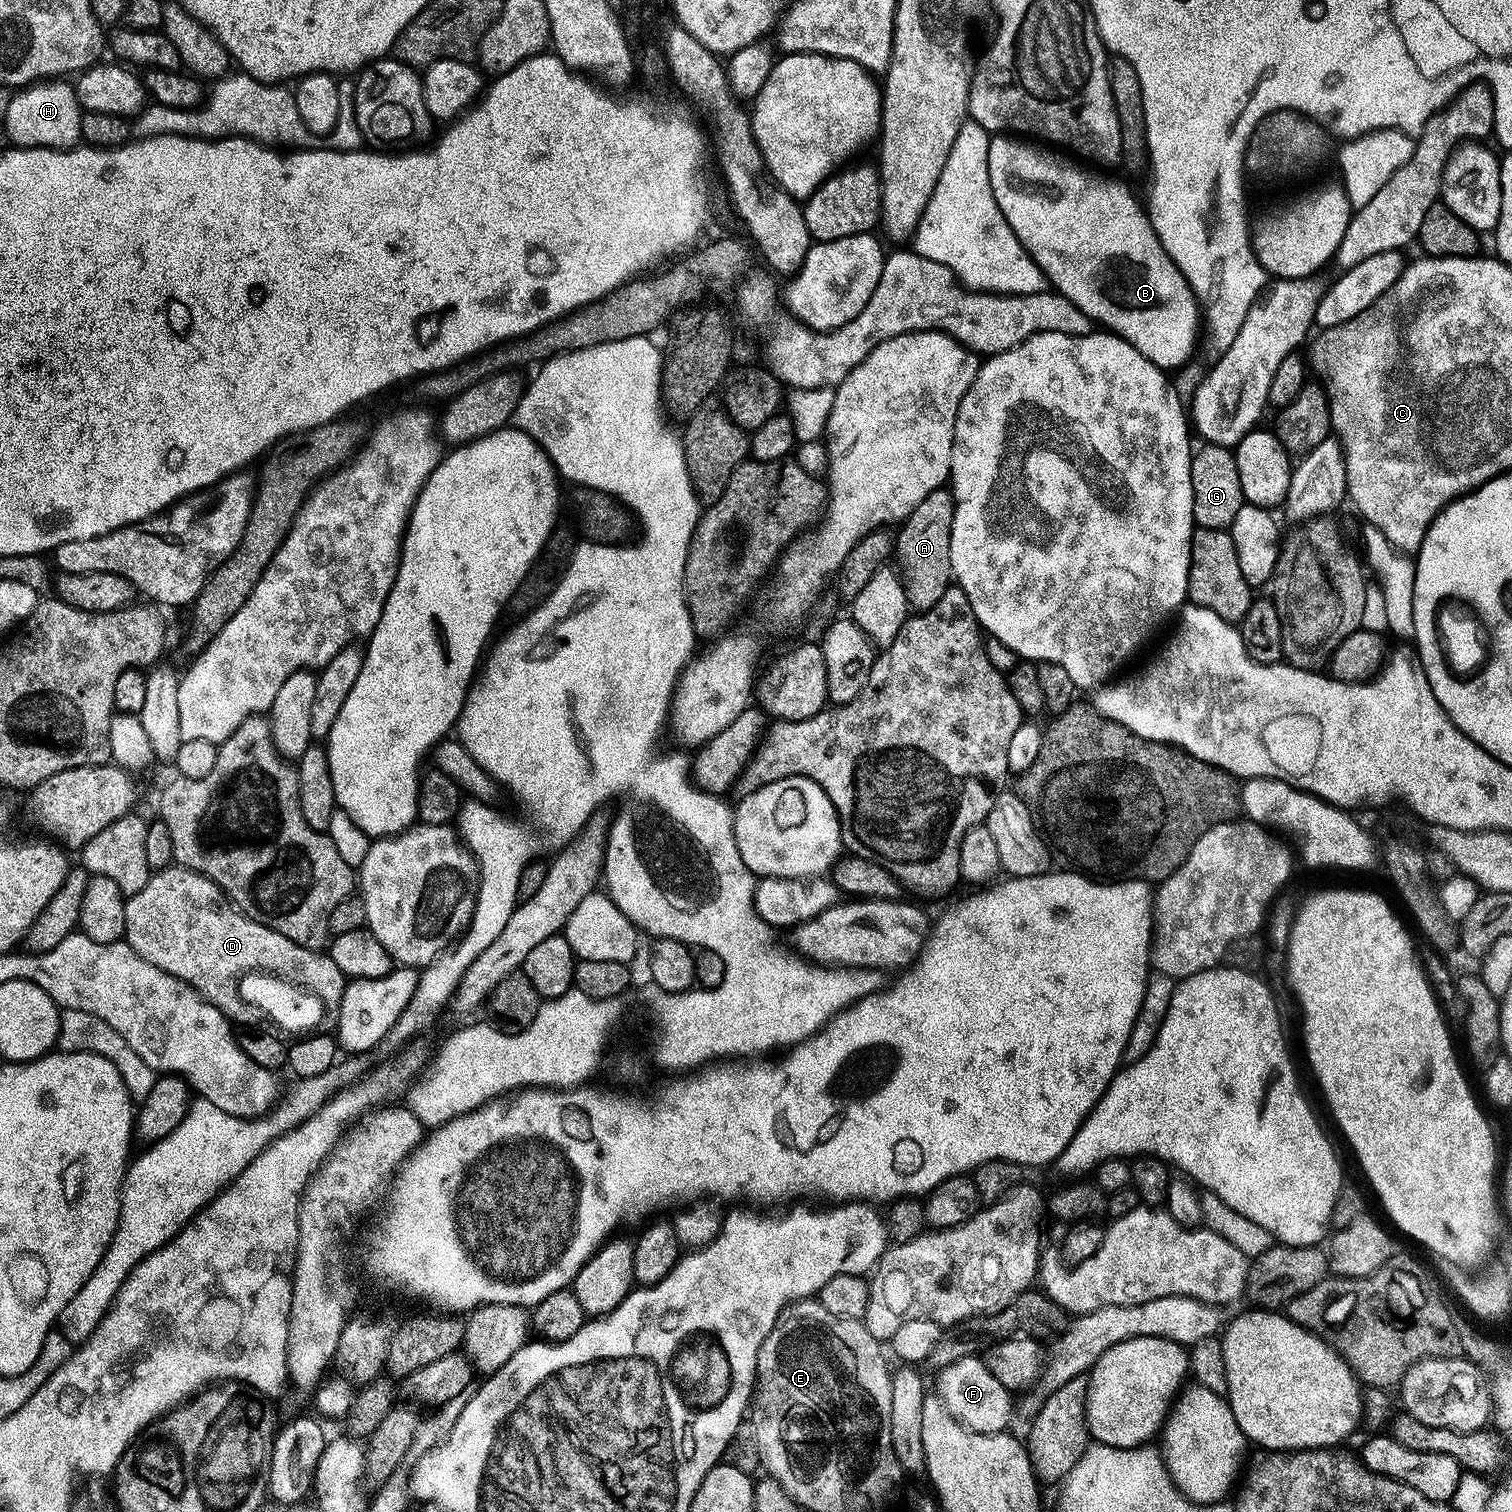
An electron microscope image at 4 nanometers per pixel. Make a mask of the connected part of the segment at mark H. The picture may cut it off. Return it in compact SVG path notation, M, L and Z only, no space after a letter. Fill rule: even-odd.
M48 78L43 82L33 82L17 91L6 106L6 114L2 118L4 132L17 148L74 148L81 143L82 109L76 101L76 89L64 78Z

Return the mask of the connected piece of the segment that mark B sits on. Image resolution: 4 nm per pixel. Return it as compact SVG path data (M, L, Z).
M996 134L989 142L989 178L990 188L994 198L997 200L998 209L1005 215L1006 222L1010 224L1011 230L1017 235L1018 242L1022 244L1034 262L1044 271L1048 277L1049 285L1060 295L1070 298L1082 314L1086 314L1101 329L1107 330L1113 336L1121 336L1138 354L1142 354L1154 366L1161 370L1168 368L1180 368L1192 356L1192 343L1196 340L1196 335L1202 332L1202 309L1196 299L1196 293L1188 285L1188 279L1178 270L1178 266L1166 254L1154 226L1148 221L1148 214L1143 203L1136 201L1136 196L1124 184L1119 184L1116 180L1111 180L1108 176L1088 176L1084 168L1075 168L1068 160L1063 160L1060 156L1055 156L1053 149L1048 146L1041 146L1036 142L1029 142L1024 138L1017 138L1012 134Z

